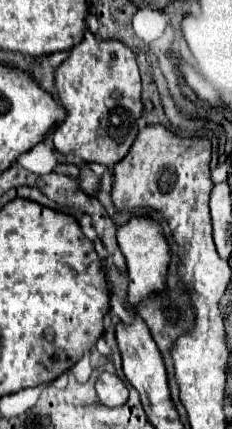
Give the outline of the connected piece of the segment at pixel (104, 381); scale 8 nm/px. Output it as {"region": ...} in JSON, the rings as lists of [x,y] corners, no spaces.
{"region":[[[102,372],[98,376],[96,394],[98,394],[100,402],[106,404],[106,406],[122,406],[128,400],[128,388],[112,372]]]}

